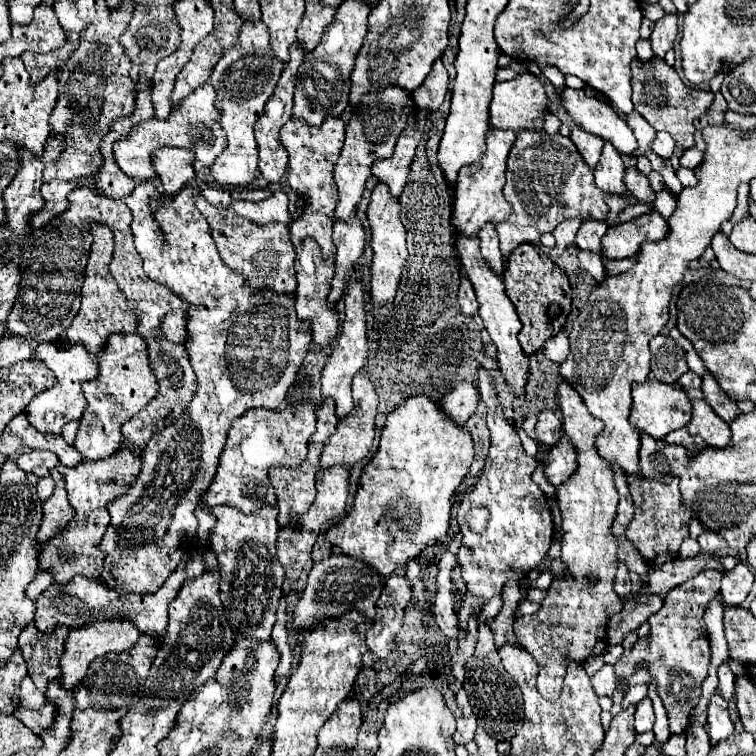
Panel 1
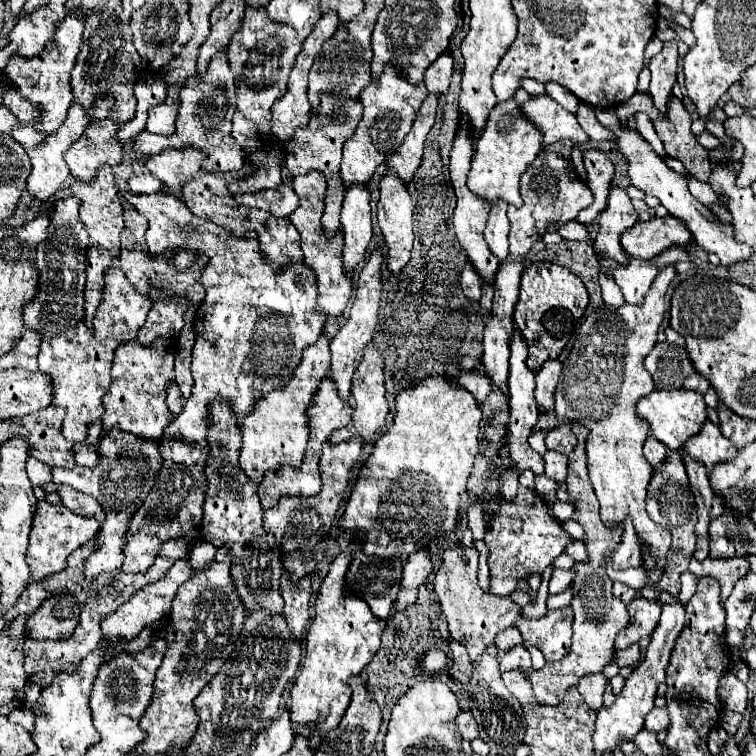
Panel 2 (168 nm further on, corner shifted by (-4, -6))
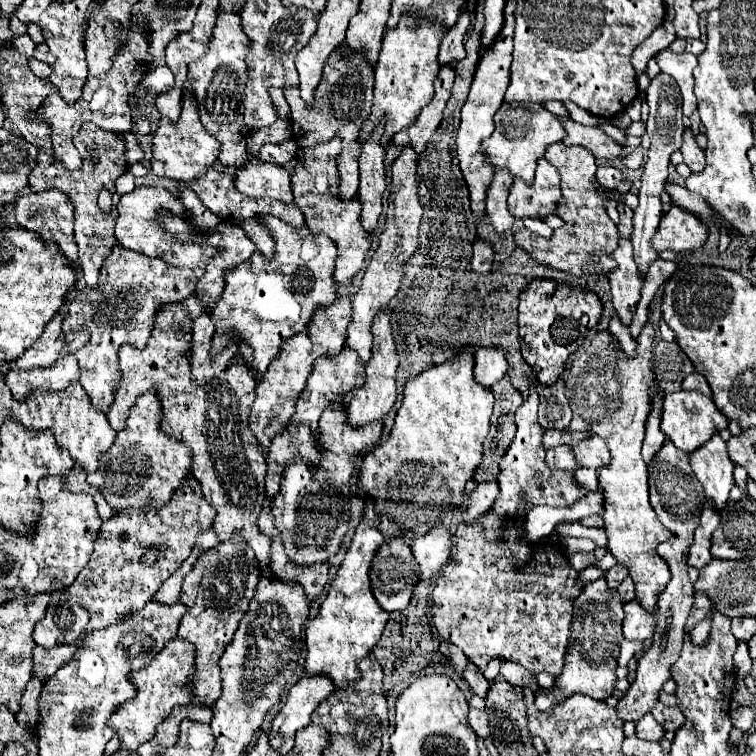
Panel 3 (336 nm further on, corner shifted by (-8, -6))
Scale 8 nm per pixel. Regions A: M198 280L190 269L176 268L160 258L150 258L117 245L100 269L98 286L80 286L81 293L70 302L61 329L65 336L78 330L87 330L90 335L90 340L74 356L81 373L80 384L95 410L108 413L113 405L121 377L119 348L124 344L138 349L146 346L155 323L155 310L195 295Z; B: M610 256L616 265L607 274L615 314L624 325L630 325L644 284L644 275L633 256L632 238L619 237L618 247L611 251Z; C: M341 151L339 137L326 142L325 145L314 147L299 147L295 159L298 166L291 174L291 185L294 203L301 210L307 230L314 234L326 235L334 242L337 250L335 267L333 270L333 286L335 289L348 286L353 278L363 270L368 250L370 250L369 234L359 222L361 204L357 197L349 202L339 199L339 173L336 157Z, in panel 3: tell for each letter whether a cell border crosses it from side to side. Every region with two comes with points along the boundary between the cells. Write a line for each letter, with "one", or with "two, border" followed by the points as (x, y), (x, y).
A: one
B: one
C: one

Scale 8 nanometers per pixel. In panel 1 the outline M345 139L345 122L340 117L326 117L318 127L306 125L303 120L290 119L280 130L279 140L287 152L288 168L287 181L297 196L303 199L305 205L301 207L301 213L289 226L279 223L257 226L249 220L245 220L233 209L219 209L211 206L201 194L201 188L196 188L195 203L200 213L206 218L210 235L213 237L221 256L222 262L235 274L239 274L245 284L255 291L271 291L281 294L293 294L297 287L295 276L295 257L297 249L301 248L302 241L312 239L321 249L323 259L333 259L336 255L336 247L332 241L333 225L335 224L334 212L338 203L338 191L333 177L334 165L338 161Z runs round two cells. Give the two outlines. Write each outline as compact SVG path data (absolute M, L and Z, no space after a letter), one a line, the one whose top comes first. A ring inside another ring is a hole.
M326 117L318 127L306 125L303 120L290 119L280 130L279 140L287 152L287 181L305 205L296 220L289 224L290 242L296 250L302 241L312 239L321 249L323 259L333 259L336 247L332 241L334 212L338 203L338 191L333 177L345 139L345 122L340 117Z
M196 188L195 203L206 218L210 235L213 237L222 262L235 274L239 274L245 284L255 291L271 291L293 294L297 287L295 276L296 249L290 242L289 226L279 223L257 226L245 220L233 209L219 209L211 206Z

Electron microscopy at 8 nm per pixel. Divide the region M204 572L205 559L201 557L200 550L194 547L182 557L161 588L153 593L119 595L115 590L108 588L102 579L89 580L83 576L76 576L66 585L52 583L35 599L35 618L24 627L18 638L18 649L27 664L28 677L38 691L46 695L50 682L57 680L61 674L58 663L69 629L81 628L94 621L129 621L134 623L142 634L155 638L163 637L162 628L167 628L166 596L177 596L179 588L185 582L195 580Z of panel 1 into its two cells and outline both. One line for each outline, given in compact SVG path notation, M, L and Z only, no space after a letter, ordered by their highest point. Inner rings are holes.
M192 548L182 557L174 572L168 576L161 588L153 593L119 595L104 584L102 579L89 580L83 576L76 576L66 585L52 583L42 595L35 599L36 611L33 620L36 629L49 633L54 627L66 625L68 629L81 628L94 621L129 621L134 623L136 629L142 634L161 638L164 635L162 628L166 627L166 596L177 596L179 588L202 576L205 572L205 559L201 557L200 550Z
M33 621L20 633L18 649L27 664L28 677L44 695L50 682L57 680L61 674L58 663L68 635L66 625L59 625L52 632L45 633L38 631Z

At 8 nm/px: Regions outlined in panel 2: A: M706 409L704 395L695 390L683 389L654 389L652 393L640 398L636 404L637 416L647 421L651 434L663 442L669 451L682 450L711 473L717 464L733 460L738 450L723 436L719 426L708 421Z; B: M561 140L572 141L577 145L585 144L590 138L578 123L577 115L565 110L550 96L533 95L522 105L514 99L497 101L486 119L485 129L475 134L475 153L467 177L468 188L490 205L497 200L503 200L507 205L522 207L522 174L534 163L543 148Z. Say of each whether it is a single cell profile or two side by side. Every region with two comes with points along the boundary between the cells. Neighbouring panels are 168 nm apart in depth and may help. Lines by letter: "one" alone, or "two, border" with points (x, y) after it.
A: two, border (707, 421), (683, 445), (682, 449)
B: two, border (521, 105), (522, 112), (542, 133), (542, 145), (544, 147)

